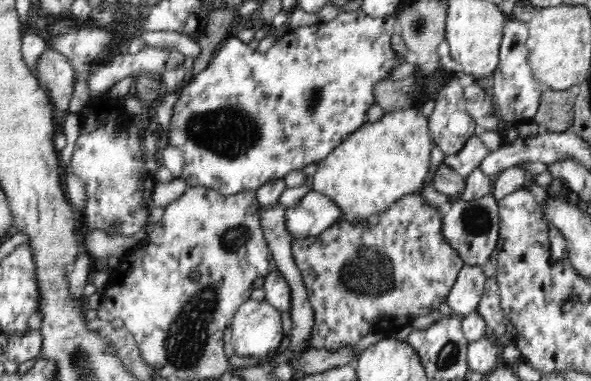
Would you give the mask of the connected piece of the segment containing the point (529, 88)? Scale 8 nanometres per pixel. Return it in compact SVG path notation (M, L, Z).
M508 17L503 28L498 67L495 68L495 72L492 74L493 99L496 101L497 115L504 122L521 124L532 120L539 110L540 98L545 87L536 78L532 67L529 65L528 36L529 24L518 22Z

